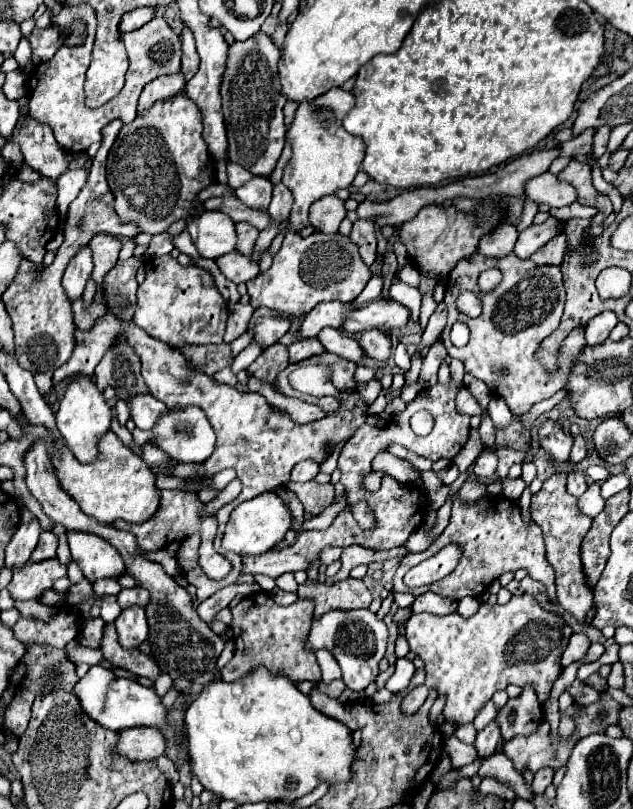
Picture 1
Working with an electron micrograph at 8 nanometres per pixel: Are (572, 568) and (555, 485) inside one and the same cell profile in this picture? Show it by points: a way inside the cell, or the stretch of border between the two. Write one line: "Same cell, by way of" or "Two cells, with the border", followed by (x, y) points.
Same cell, by way of (574, 542), (566, 516), (560, 490)

